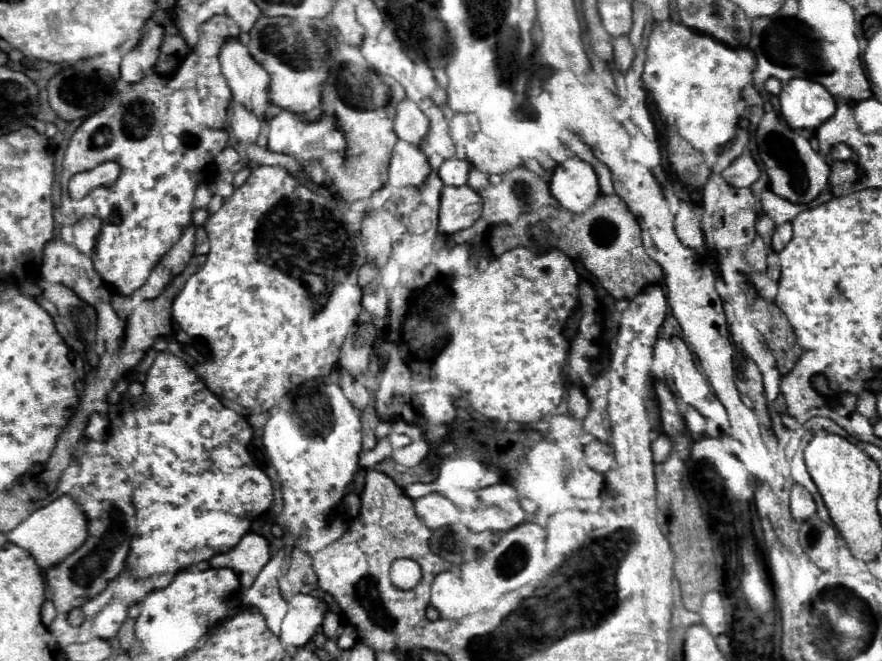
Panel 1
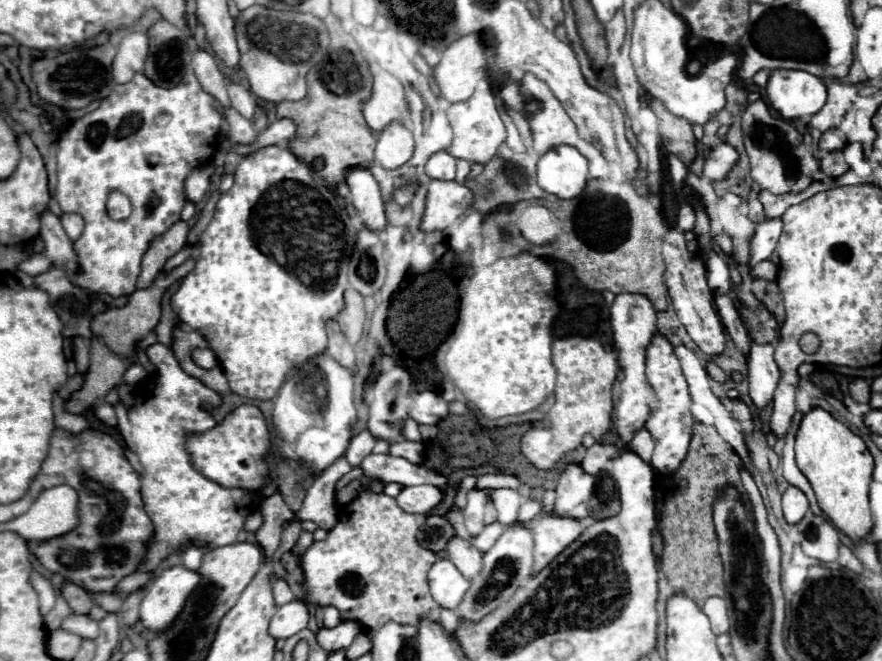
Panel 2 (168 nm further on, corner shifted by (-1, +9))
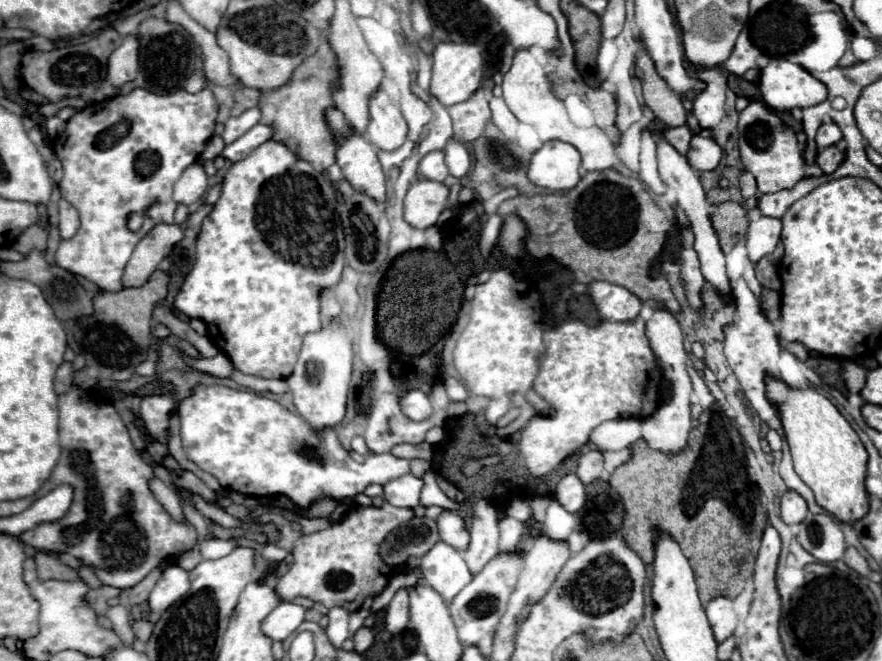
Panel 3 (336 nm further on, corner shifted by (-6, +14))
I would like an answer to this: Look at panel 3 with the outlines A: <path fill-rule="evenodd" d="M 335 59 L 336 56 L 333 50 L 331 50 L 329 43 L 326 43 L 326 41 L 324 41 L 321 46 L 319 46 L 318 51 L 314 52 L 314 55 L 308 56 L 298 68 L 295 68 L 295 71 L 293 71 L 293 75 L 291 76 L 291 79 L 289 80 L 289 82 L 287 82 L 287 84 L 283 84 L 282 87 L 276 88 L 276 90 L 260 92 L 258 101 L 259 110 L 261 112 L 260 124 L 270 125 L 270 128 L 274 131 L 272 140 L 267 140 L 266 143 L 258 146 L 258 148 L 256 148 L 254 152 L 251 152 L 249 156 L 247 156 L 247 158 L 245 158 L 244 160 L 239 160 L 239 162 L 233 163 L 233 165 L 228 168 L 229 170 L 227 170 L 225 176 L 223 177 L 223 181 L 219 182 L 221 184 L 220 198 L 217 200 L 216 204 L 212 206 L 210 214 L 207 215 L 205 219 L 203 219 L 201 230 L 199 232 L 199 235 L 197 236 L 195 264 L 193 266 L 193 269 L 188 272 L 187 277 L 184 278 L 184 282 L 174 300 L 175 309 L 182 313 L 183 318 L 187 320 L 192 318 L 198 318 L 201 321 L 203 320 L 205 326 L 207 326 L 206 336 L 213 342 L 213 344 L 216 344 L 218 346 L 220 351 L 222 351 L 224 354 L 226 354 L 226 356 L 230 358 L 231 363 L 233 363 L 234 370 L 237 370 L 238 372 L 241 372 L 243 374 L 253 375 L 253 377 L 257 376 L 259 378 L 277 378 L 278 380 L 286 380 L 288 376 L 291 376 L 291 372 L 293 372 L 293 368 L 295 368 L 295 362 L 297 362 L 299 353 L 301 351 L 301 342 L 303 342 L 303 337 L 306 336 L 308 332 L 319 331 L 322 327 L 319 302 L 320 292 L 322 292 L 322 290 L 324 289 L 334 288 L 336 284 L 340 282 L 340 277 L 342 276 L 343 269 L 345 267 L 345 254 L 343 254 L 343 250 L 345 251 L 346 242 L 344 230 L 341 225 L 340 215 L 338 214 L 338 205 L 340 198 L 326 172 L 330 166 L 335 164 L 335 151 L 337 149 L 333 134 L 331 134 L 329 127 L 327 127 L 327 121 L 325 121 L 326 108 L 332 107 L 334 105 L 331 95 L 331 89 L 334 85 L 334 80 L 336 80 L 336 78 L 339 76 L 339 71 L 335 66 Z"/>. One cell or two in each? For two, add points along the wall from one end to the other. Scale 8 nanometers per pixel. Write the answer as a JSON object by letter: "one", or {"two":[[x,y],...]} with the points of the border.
{"A":{"two":[[272,140],[280,141],[296,155],[321,171],[325,171]]}}

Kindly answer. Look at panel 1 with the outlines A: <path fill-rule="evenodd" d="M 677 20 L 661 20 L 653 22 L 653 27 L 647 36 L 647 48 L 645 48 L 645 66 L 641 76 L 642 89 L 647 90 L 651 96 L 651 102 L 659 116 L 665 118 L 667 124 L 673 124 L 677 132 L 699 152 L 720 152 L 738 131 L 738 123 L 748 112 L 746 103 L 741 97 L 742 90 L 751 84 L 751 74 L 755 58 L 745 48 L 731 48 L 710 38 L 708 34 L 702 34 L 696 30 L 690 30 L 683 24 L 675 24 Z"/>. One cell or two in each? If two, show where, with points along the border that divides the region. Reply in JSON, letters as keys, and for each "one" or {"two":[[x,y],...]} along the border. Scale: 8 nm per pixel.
{"A":"one"}

